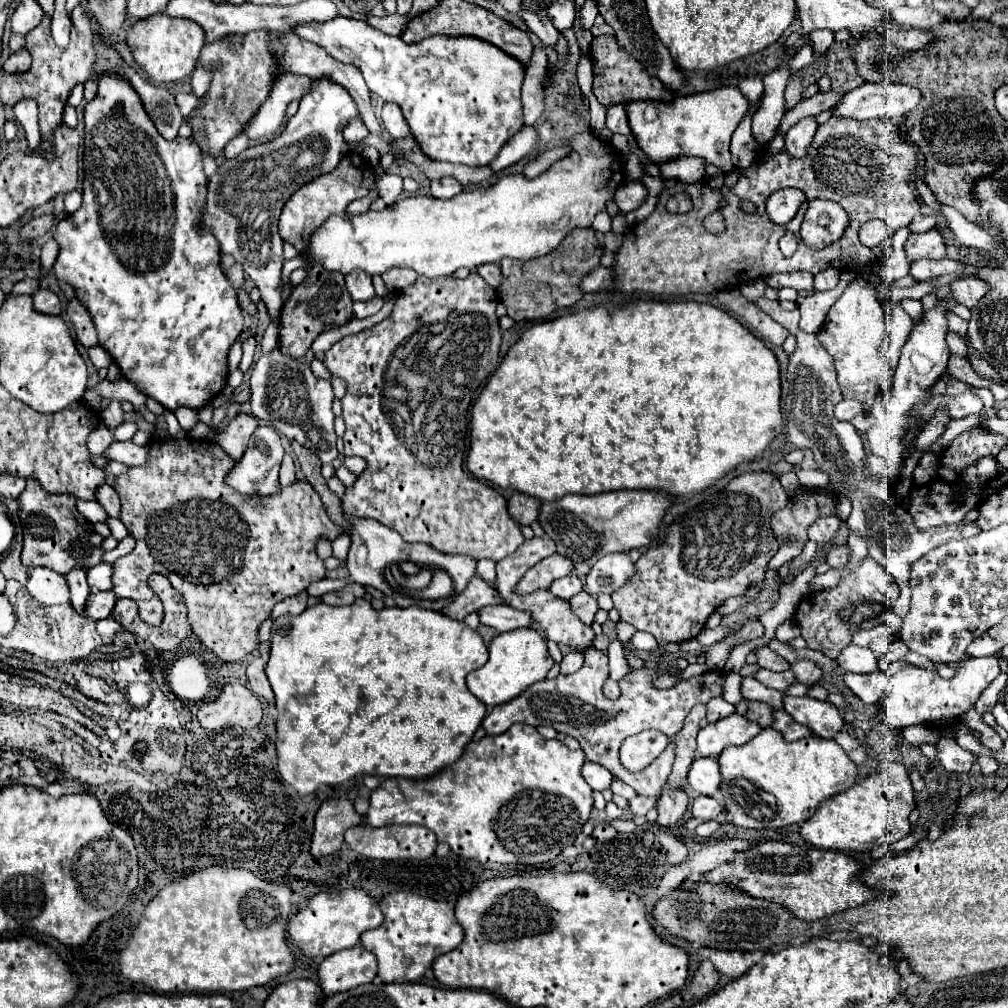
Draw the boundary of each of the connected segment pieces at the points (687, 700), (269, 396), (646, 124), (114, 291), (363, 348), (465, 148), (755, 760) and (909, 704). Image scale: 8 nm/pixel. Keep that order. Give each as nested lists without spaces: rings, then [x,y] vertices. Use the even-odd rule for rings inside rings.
[[[590,648],[586,652],[584,666],[578,672],[574,672],[572,676],[558,674],[554,680],[546,678],[542,682],[536,682],[526,692],[522,692],[518,698],[506,702],[502,706],[494,706],[484,716],[486,720],[482,720],[482,728],[486,730],[488,736],[498,736],[498,734],[506,732],[512,724],[522,724],[522,722],[528,726],[550,724],[558,732],[578,738],[582,744],[582,750],[586,754],[586,760],[606,766],[616,778],[630,784],[638,794],[658,798],[662,786],[668,780],[668,774],[670,774],[670,768],[674,762],[674,742],[670,742],[668,748],[664,750],[664,754],[658,756],[648,768],[644,768],[638,774],[626,772],[622,768],[620,758],[618,758],[620,744],[624,742],[624,738],[638,734],[642,730],[660,730],[670,738],[676,736],[684,724],[686,714],[690,712],[690,708],[694,704],[708,702],[714,696],[722,696],[722,684],[724,684],[726,676],[724,676],[724,672],[714,670],[714,672],[704,672],[700,676],[684,680],[670,690],[656,690],[652,686],[654,672],[662,672],[662,670],[660,668],[634,670],[628,678],[618,682],[622,694],[616,700],[608,700],[602,694],[602,686],[608,678],[608,656],[598,652],[596,648]]]
[[[280,350],[262,354],[256,362],[250,378],[250,404],[252,414],[276,428],[288,440],[296,440],[310,452],[314,452],[324,464],[330,464],[336,456],[336,434],[334,434],[334,414],[332,414],[332,386],[330,380],[312,374],[306,362],[294,360]],[[308,394],[308,402],[306,402]]]
[[[724,86],[708,92],[698,92],[690,96],[676,96],[670,102],[630,102],[628,120],[630,128],[638,140],[638,146],[650,156],[652,162],[666,162],[676,156],[700,156],[706,158],[716,168],[730,172],[734,166],[730,162],[730,138],[738,122],[748,112],[748,100],[736,86]]]
[[[102,76],[98,82],[98,96],[86,104],[84,108],[84,122],[86,122],[86,136],[84,136],[84,190],[82,190],[82,206],[68,214],[68,218],[60,220],[54,230],[54,240],[60,246],[56,264],[52,266],[58,280],[68,282],[76,298],[86,306],[86,310],[92,316],[92,322],[98,332],[98,344],[112,356],[112,360],[120,366],[120,372],[126,380],[130,380],[142,394],[154,398],[168,410],[176,410],[180,406],[188,406],[194,410],[200,410],[206,406],[212,398],[216,398],[222,388],[226,386],[228,378],[228,364],[226,356],[234,340],[242,334],[242,310],[236,298],[236,290],[230,286],[228,278],[224,276],[220,268],[220,246],[218,240],[210,232],[202,232],[198,228],[204,204],[206,204],[206,174],[202,172],[202,150],[198,148],[194,138],[174,138],[164,140],[154,124],[148,120],[146,110],[142,108],[142,102],[138,94],[116,76]]]
[[[476,272],[464,280],[452,276],[418,276],[418,280],[410,284],[410,288],[402,288],[394,300],[396,304],[388,318],[368,330],[344,336],[326,352],[324,358],[324,366],[330,374],[346,382],[346,394],[342,398],[342,418],[346,422],[344,456],[360,456],[366,460],[366,470],[356,478],[352,488],[346,488],[342,496],[342,510],[348,516],[372,518],[388,528],[394,528],[408,542],[424,542],[446,554],[466,554],[476,560],[490,558],[498,562],[524,542],[520,524],[508,514],[506,498],[500,492],[476,478],[470,478],[462,470],[470,402],[478,386],[500,362],[498,352],[502,336],[496,316],[496,290]],[[452,312],[468,312],[468,324],[466,320],[458,320],[458,328],[438,324],[446,322]]]
[[[338,16],[324,24],[306,24],[294,30],[302,40],[322,46],[332,58],[356,66],[368,88],[382,100],[396,102],[410,126],[410,132],[422,152],[432,160],[488,166],[500,152],[500,148],[524,126],[520,88],[524,80],[524,68],[516,58],[500,48],[486,44],[474,36],[430,36],[416,44],[406,44],[400,36],[388,36],[372,28],[366,20]]]
[[[762,728],[760,734],[756,738],[752,738],[750,742],[742,744],[742,746],[730,746],[726,748],[720,756],[718,756],[718,762],[720,762],[720,776],[722,776],[722,782],[720,782],[720,792],[722,792],[722,802],[724,802],[724,808],[728,814],[732,814],[732,822],[736,826],[742,826],[742,828],[784,828],[784,826],[790,826],[790,824],[796,824],[796,822],[806,822],[818,808],[820,802],[848,790],[854,786],[854,780],[856,780],[856,764],[846,756],[846,752],[842,752],[842,748],[834,742],[834,740],[824,740],[824,738],[818,738],[818,736],[808,736],[804,740],[798,740],[798,742],[786,742],[774,728]]]
[[[998,656],[962,660],[958,664],[956,676],[952,680],[944,680],[936,672],[906,664],[898,674],[890,676],[892,688],[880,700],[880,710],[876,714],[876,720],[884,722],[892,730],[902,730],[906,726],[924,724],[924,722],[936,722],[938,724],[944,720],[954,720],[976,704],[980,694],[988,688],[988,684],[998,674],[1000,674]]]

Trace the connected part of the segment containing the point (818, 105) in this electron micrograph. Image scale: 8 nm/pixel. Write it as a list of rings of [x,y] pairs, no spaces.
[[[828,90],[828,92],[820,92],[820,94],[814,94],[812,98],[804,98],[798,106],[794,106],[792,110],[788,110],[778,126],[778,132],[784,134],[790,126],[794,126],[798,120],[806,118],[806,116],[818,116],[820,112],[832,108],[838,104],[838,100],[842,100],[844,94],[840,92],[834,92],[834,90]]]

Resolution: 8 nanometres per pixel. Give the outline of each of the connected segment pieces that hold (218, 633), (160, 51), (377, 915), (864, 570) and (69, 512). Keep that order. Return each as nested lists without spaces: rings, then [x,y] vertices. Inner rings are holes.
[[[152,440],[148,450],[150,456],[146,464],[128,468],[128,472],[120,474],[112,484],[122,504],[120,520],[126,526],[128,536],[136,540],[134,550],[112,564],[112,592],[118,598],[134,600],[138,604],[140,618],[150,626],[158,626],[164,618],[164,610],[162,602],[148,586],[148,576],[154,572],[168,576],[184,598],[188,622],[200,642],[224,662],[242,660],[258,648],[258,628],[270,616],[274,604],[324,578],[326,568],[316,556],[316,542],[324,536],[324,532],[328,534],[326,522],[330,522],[330,540],[336,538],[340,530],[334,526],[332,536],[332,520],[328,518],[320,496],[304,480],[278,488],[276,494],[268,500],[264,498],[260,504],[246,502],[244,496],[224,484],[224,476],[234,466],[234,460],[210,440]]]
[[[156,14],[136,22],[126,36],[126,44],[132,50],[136,64],[146,72],[146,76],[156,84],[178,82],[190,76],[196,68],[202,46],[206,44],[202,26],[186,18],[170,18],[168,14]]]
[[[352,888],[340,892],[320,892],[308,900],[304,908],[300,908],[288,922],[288,936],[294,946],[308,958],[326,958],[338,950],[352,948],[360,942],[360,934],[378,928],[384,916],[380,912],[378,902],[374,902],[366,890]]]
[[[866,556],[848,576],[840,580],[836,588],[814,592],[802,600],[796,610],[796,620],[802,628],[802,638],[808,648],[818,650],[830,658],[836,658],[842,648],[852,642],[852,634],[858,630],[868,630],[884,622],[884,614],[898,598],[898,586],[892,574],[878,564],[874,558]]]
[[[26,480],[24,492],[18,496],[18,506],[24,528],[22,564],[46,566],[58,574],[68,574],[76,566],[70,548],[82,544],[84,550],[88,550],[88,536],[92,532],[90,522],[76,510],[76,498],[70,494],[50,494],[38,484],[38,480]]]

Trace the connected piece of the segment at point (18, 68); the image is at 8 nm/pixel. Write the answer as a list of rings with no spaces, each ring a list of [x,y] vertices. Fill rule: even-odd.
[[[20,50],[20,52],[14,52],[4,62],[4,70],[10,74],[22,74],[22,72],[30,70],[30,64],[32,64],[32,56],[28,54],[28,50]]]

